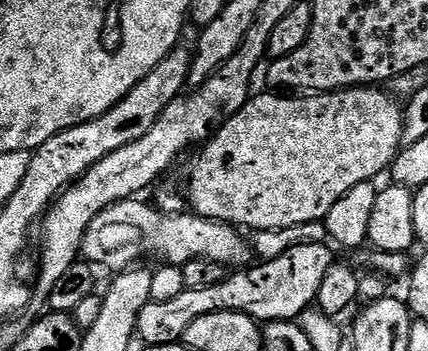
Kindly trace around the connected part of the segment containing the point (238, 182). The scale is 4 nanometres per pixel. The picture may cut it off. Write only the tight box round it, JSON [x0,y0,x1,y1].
[188,87,404,231]

